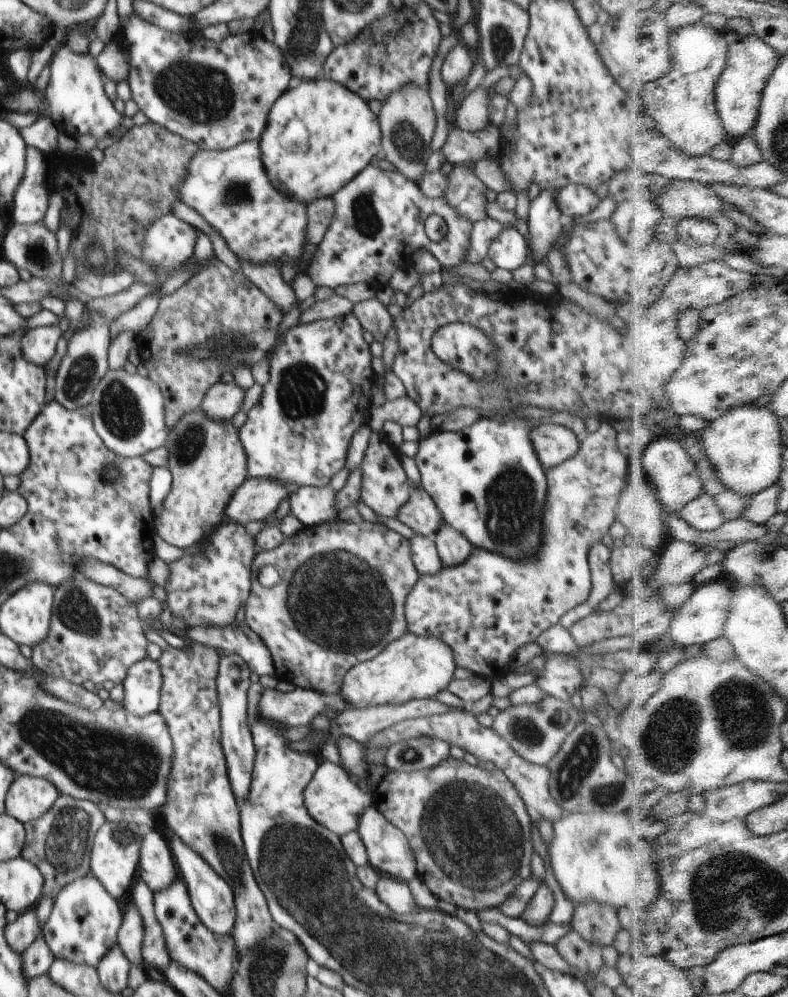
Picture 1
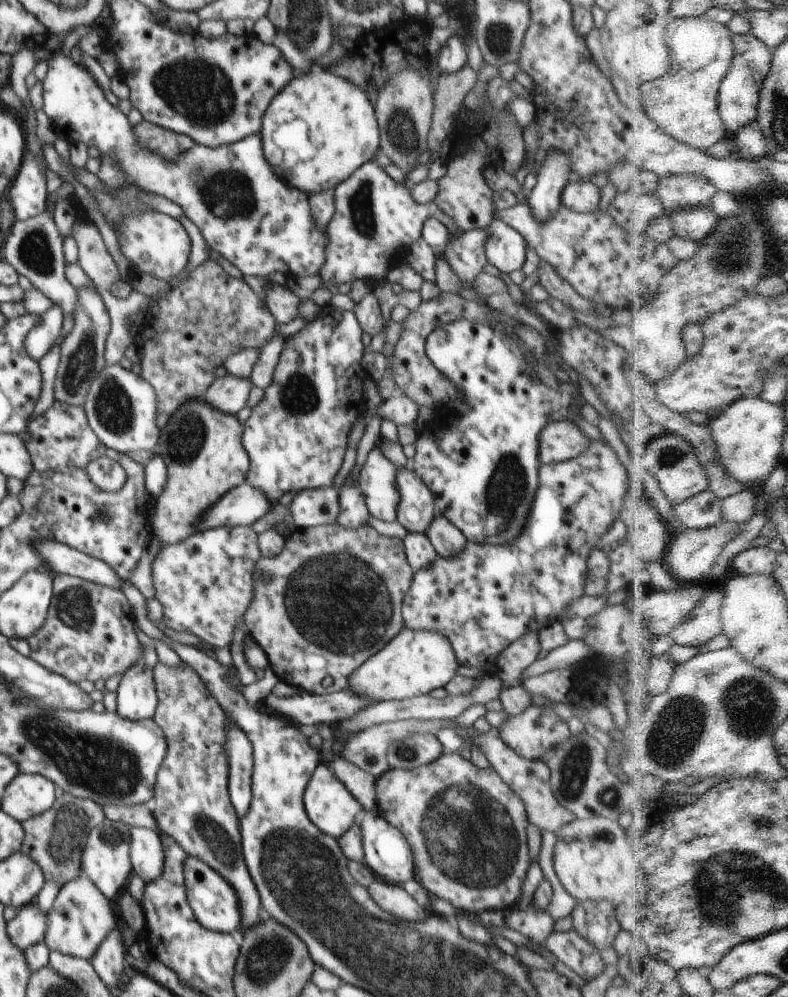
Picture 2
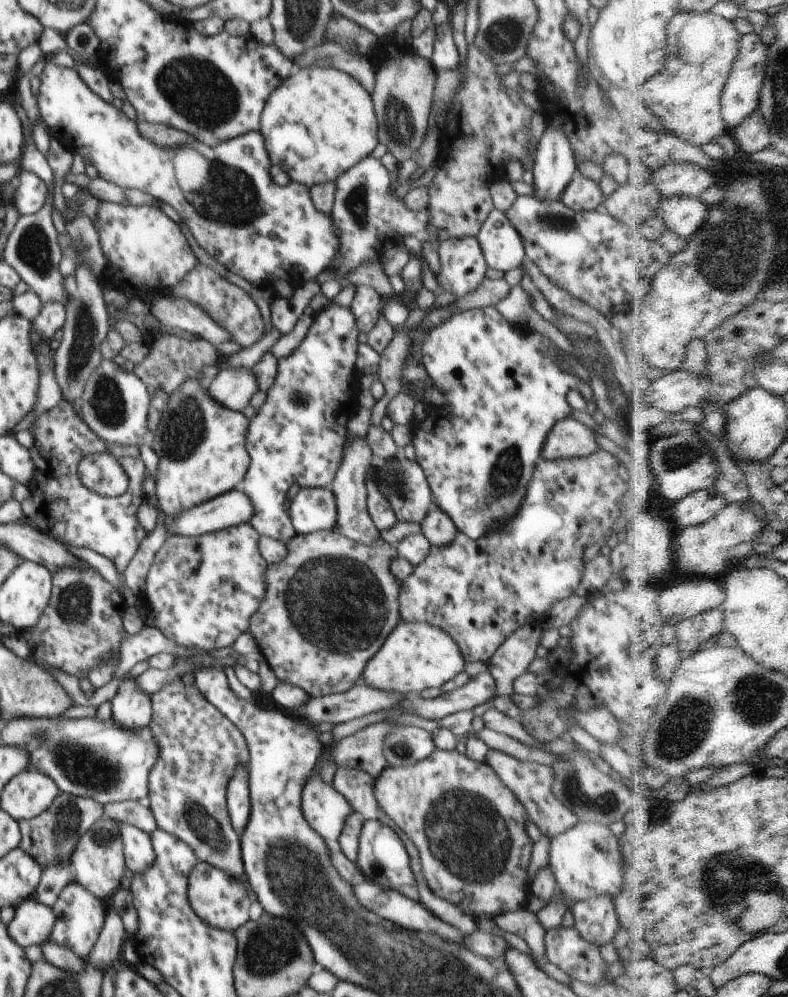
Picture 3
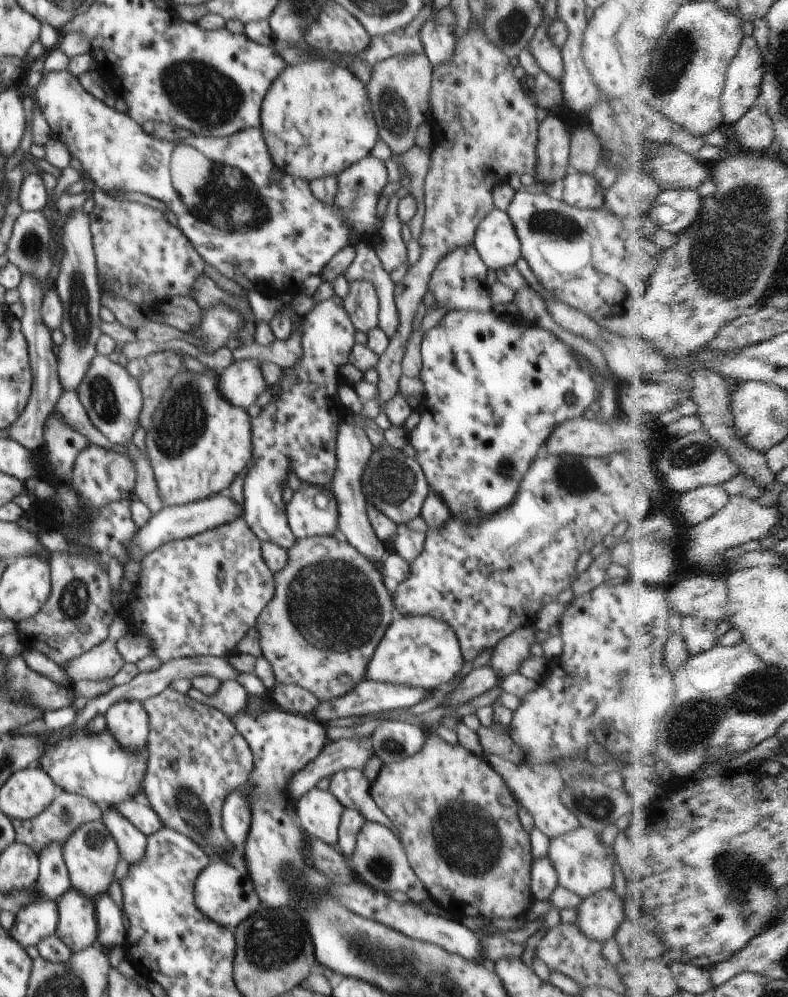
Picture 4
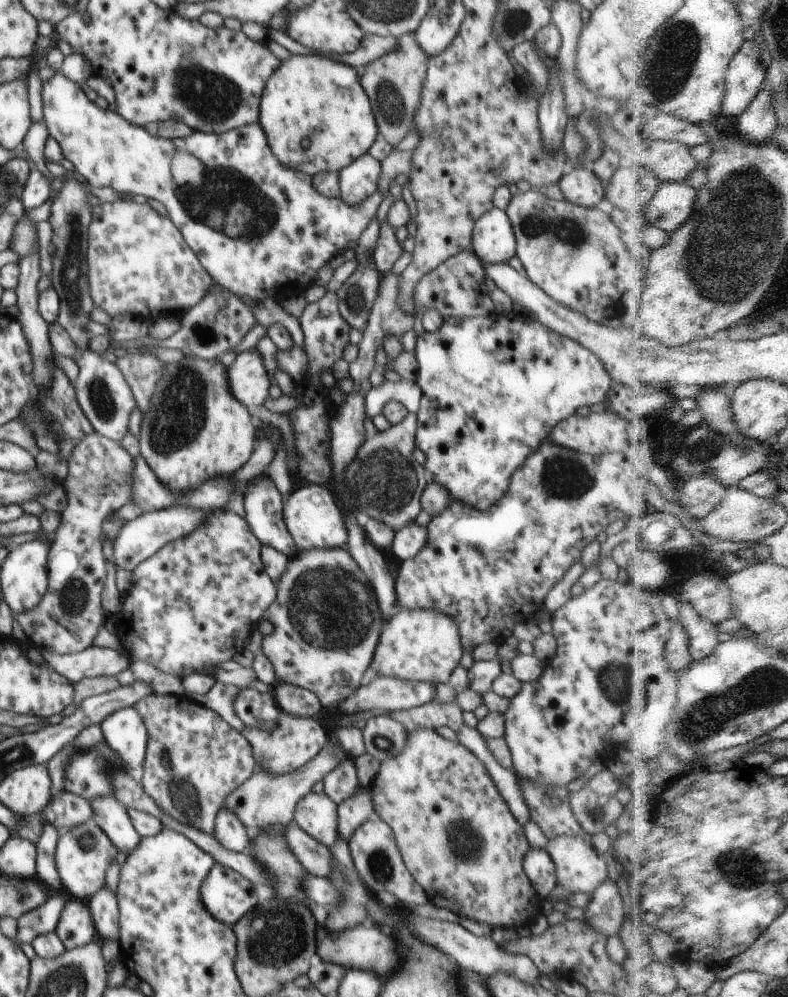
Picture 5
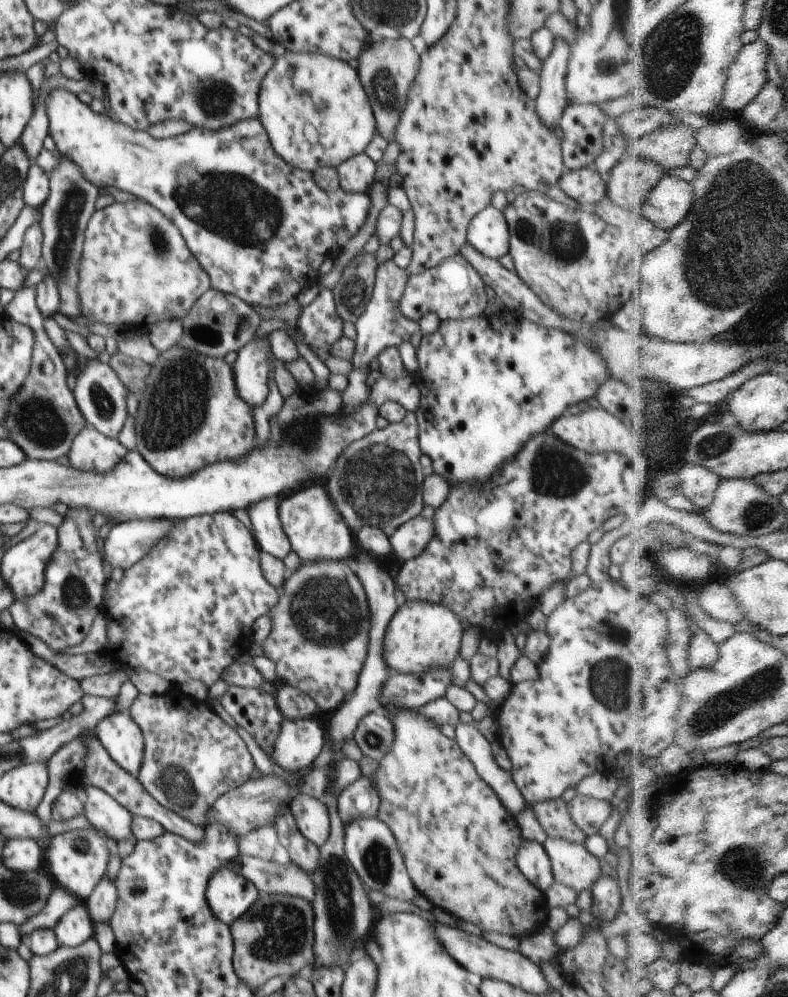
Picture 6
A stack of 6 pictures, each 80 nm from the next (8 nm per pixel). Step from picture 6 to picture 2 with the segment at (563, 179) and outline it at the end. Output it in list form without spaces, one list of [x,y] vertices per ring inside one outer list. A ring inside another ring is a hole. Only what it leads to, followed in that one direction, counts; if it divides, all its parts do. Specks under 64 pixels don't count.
[[[571,179],[561,194],[562,206],[577,213],[592,213],[599,208],[601,190],[591,181]]]

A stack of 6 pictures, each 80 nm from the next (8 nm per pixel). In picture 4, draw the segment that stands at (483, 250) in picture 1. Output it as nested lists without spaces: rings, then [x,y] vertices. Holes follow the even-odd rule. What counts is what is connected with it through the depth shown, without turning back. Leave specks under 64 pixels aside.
[[[474,244],[452,249],[445,254],[431,274],[428,286],[434,295],[435,301],[440,304],[439,312],[449,311],[490,311],[492,304],[488,296],[486,284],[488,267],[476,250]]]

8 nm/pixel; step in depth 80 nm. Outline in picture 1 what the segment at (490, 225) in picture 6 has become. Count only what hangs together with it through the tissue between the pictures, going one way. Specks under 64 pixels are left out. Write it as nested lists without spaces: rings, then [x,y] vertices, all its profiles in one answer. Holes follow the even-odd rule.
[[[508,227],[492,241],[487,256],[497,267],[513,272],[529,261],[528,248],[526,237],[517,229]]]

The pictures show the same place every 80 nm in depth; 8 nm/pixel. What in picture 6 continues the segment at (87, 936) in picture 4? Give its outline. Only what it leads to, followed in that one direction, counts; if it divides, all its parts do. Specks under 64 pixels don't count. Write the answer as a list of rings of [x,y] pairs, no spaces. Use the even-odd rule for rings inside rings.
[[[79,903],[66,911],[53,929],[60,945],[75,947],[94,936],[93,928],[87,907]]]

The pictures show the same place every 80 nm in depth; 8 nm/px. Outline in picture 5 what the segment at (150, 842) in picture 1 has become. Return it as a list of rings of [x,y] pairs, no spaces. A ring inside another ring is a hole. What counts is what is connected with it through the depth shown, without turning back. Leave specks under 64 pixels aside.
[[[114,797],[93,799],[93,819],[118,851],[130,854],[138,848],[141,836],[132,824],[126,808]]]

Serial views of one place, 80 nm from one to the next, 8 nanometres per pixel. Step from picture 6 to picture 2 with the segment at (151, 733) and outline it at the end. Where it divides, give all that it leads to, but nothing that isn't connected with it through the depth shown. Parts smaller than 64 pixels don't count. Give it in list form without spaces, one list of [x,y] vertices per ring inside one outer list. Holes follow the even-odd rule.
[[[178,659],[172,661],[171,665],[164,665],[158,661],[153,669],[158,697],[153,719],[162,729],[168,743],[167,755],[155,778],[156,807],[153,815],[158,830],[172,837],[188,855],[195,856],[211,866],[230,883],[230,886],[234,887],[241,910],[240,931],[253,929],[262,922],[258,913],[261,898],[244,860],[239,818],[231,803],[228,790],[229,762],[225,751],[228,726],[225,712],[209,693],[202,677],[184,661]]]

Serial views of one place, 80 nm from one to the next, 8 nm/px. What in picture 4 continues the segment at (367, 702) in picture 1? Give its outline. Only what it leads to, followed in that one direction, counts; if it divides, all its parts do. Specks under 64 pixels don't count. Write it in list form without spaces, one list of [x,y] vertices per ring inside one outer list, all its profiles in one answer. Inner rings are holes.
[[[402,615],[394,618],[386,629],[368,663],[365,678],[429,691],[450,682],[464,663],[459,640],[449,624],[429,616]]]

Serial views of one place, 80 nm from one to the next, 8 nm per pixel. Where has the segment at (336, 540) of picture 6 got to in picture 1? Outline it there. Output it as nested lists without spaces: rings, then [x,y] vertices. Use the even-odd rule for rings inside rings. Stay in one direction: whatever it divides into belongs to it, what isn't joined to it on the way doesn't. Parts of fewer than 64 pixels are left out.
[[[302,485],[289,496],[291,513],[305,527],[338,519],[334,508],[335,492],[328,487]]]

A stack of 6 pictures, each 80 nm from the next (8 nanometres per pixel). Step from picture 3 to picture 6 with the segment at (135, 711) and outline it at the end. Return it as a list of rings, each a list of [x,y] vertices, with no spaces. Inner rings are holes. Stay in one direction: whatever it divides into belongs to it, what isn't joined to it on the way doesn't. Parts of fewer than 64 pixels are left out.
[[[114,711],[98,723],[94,732],[116,764],[135,777],[140,773],[144,739],[130,713]]]

